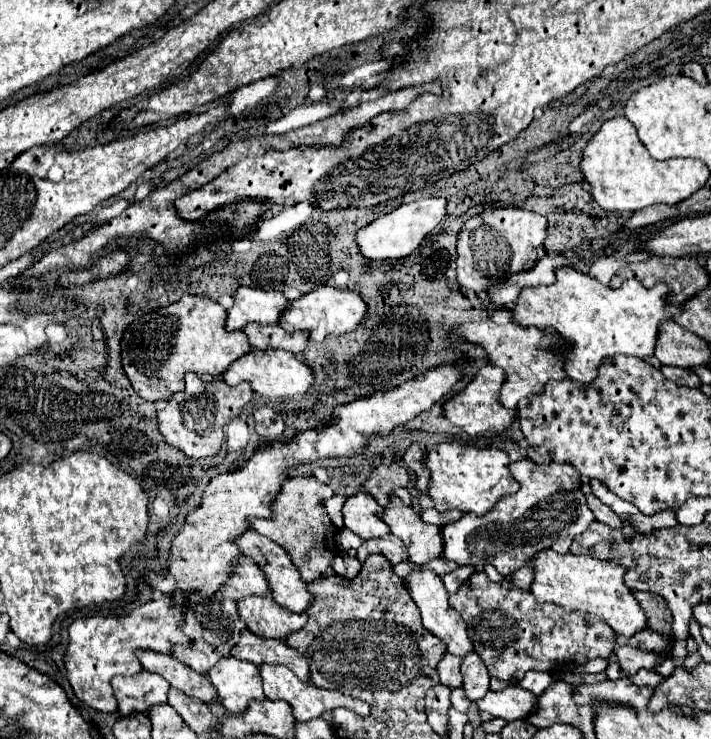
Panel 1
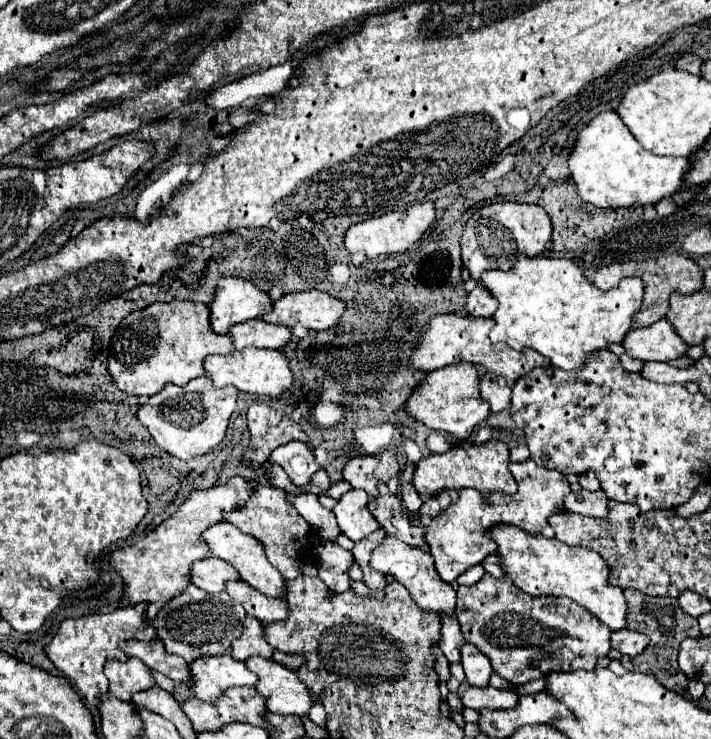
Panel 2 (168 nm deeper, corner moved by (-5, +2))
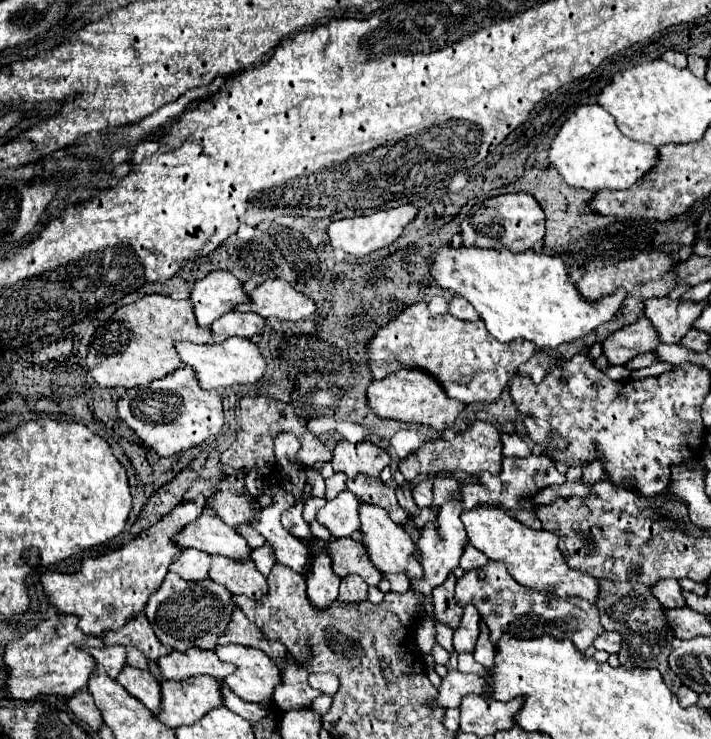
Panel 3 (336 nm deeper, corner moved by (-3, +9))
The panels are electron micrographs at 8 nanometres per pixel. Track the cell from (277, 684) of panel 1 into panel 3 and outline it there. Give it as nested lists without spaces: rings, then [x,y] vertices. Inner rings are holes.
[[[217,646],[215,654],[223,662],[231,662],[237,670],[223,678],[223,682],[247,702],[263,702],[273,696],[273,688],[279,684],[279,668],[273,660],[255,648],[247,646]]]

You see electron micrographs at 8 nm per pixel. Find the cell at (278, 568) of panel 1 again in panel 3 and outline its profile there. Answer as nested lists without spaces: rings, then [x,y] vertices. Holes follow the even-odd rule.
[[[209,506],[203,508],[201,516],[187,524],[177,536],[171,538],[173,544],[181,548],[197,548],[207,554],[221,554],[231,560],[247,560],[249,546],[243,536],[239,536],[233,528],[223,524],[215,510]]]

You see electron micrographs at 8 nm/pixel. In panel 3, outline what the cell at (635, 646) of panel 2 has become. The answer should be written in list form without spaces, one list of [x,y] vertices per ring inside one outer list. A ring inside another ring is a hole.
[[[603,632],[601,636],[595,638],[593,646],[597,650],[605,650],[609,654],[617,654],[621,650],[621,636],[619,636],[619,632]]]

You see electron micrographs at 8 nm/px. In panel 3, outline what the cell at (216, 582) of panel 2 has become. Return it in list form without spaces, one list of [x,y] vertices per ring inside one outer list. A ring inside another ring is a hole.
[[[181,548],[179,558],[171,564],[169,572],[177,572],[183,580],[205,580],[211,566],[211,556],[195,548]]]

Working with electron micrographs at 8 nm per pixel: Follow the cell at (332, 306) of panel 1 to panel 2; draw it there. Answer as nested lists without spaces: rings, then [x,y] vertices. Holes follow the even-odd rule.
[[[313,289],[303,293],[287,293],[283,299],[273,303],[273,311],[263,319],[277,325],[303,325],[307,329],[321,331],[335,327],[345,309],[345,301],[331,297],[325,291]]]

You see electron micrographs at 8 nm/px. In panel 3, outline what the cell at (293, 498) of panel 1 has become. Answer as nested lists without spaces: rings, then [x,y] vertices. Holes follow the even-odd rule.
[[[239,472],[229,482],[219,480],[219,484],[215,486],[215,494],[207,500],[207,504],[231,528],[239,524],[247,524],[253,518],[253,514],[259,510],[259,504],[251,504],[243,496],[243,490],[245,490],[245,480],[243,480],[243,472]]]

